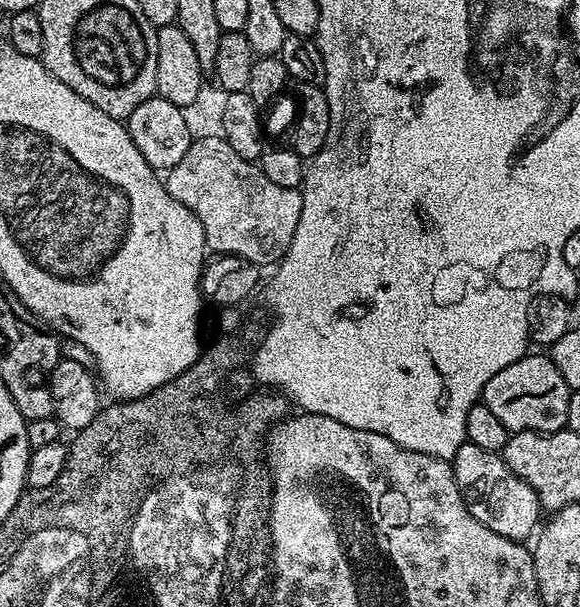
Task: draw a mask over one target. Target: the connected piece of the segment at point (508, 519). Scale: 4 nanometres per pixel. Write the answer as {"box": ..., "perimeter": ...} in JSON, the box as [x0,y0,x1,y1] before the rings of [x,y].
{"box":[453,441,541,542],"perimeter":[[[466,441],[461,448],[457,448],[453,469],[457,488],[469,512],[478,522],[485,524],[485,528],[493,528],[497,536],[505,536],[514,542],[523,542],[536,533],[541,515],[539,497],[529,484],[525,484],[525,480],[521,480],[521,476],[504,464],[496,451],[477,448],[477,444]]]}

